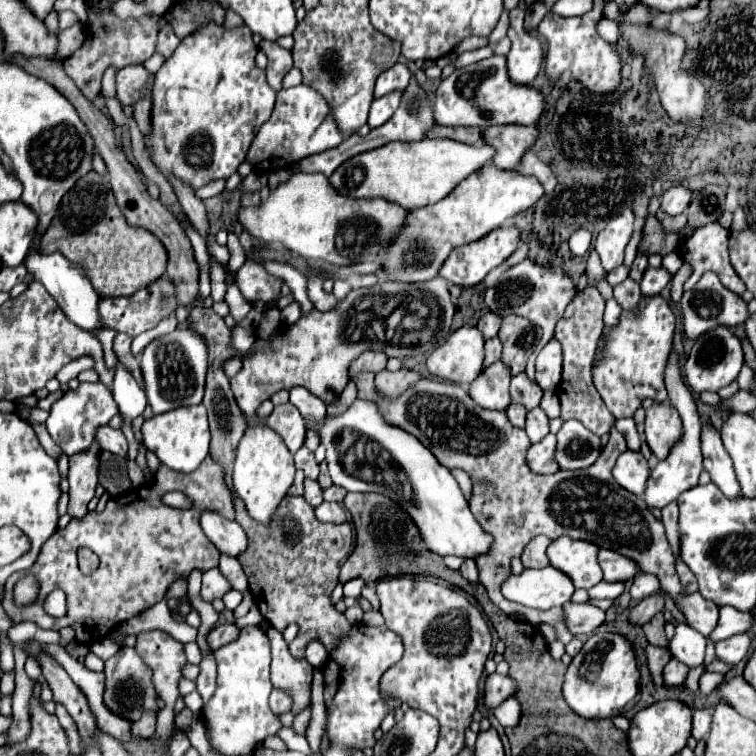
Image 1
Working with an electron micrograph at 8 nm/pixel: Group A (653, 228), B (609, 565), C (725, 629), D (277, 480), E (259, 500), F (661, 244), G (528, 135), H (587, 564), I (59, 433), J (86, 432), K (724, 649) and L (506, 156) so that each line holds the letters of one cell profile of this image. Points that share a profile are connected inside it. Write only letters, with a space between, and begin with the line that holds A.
A F
B
C
D E
G L
H
I J
K

